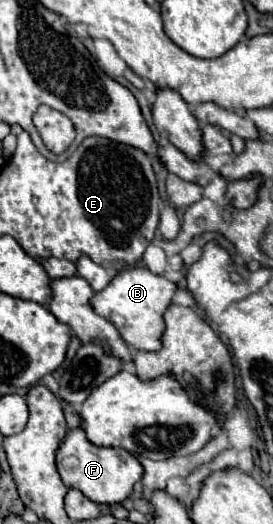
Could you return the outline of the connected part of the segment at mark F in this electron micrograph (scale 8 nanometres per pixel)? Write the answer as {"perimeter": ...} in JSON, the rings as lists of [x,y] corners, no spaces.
{"perimeter":[[[81,428],[67,432],[61,448],[57,450],[57,468],[67,488],[75,488],[95,504],[107,506],[123,502],[143,476],[143,468],[133,454],[125,452],[123,448],[99,448],[95,444],[89,444]]]}

